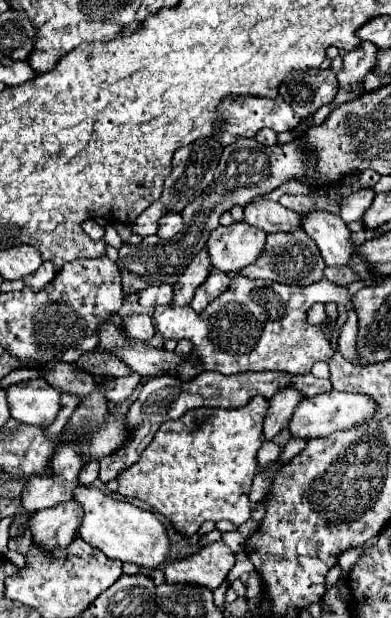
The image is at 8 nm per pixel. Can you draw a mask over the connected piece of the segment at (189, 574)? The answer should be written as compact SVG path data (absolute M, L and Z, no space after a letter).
M217 541L187 559L169 561L165 565L165 579L167 583L195 583L215 591L231 571L233 563L235 553L225 545L225 541Z

